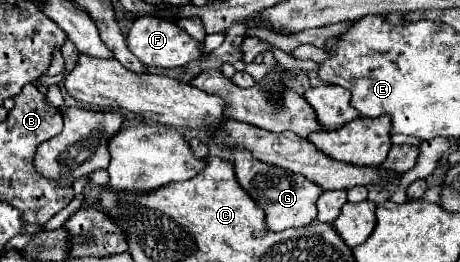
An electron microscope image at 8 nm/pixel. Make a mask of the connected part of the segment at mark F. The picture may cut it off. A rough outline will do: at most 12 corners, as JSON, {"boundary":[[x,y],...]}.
{"boundary":[[141,16],[127,32],[145,66],[177,68],[203,56],[203,42],[173,20]]}

